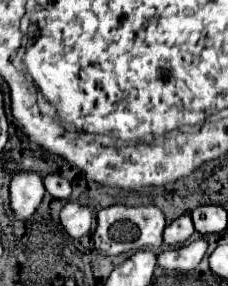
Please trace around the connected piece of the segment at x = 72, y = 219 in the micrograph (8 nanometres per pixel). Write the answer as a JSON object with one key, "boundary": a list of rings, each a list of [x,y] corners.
{"boundary":[[[67,202],[59,214],[61,226],[63,230],[71,236],[71,238],[81,238],[85,234],[91,232],[91,224],[93,224],[93,212],[79,204],[79,202]]]}

